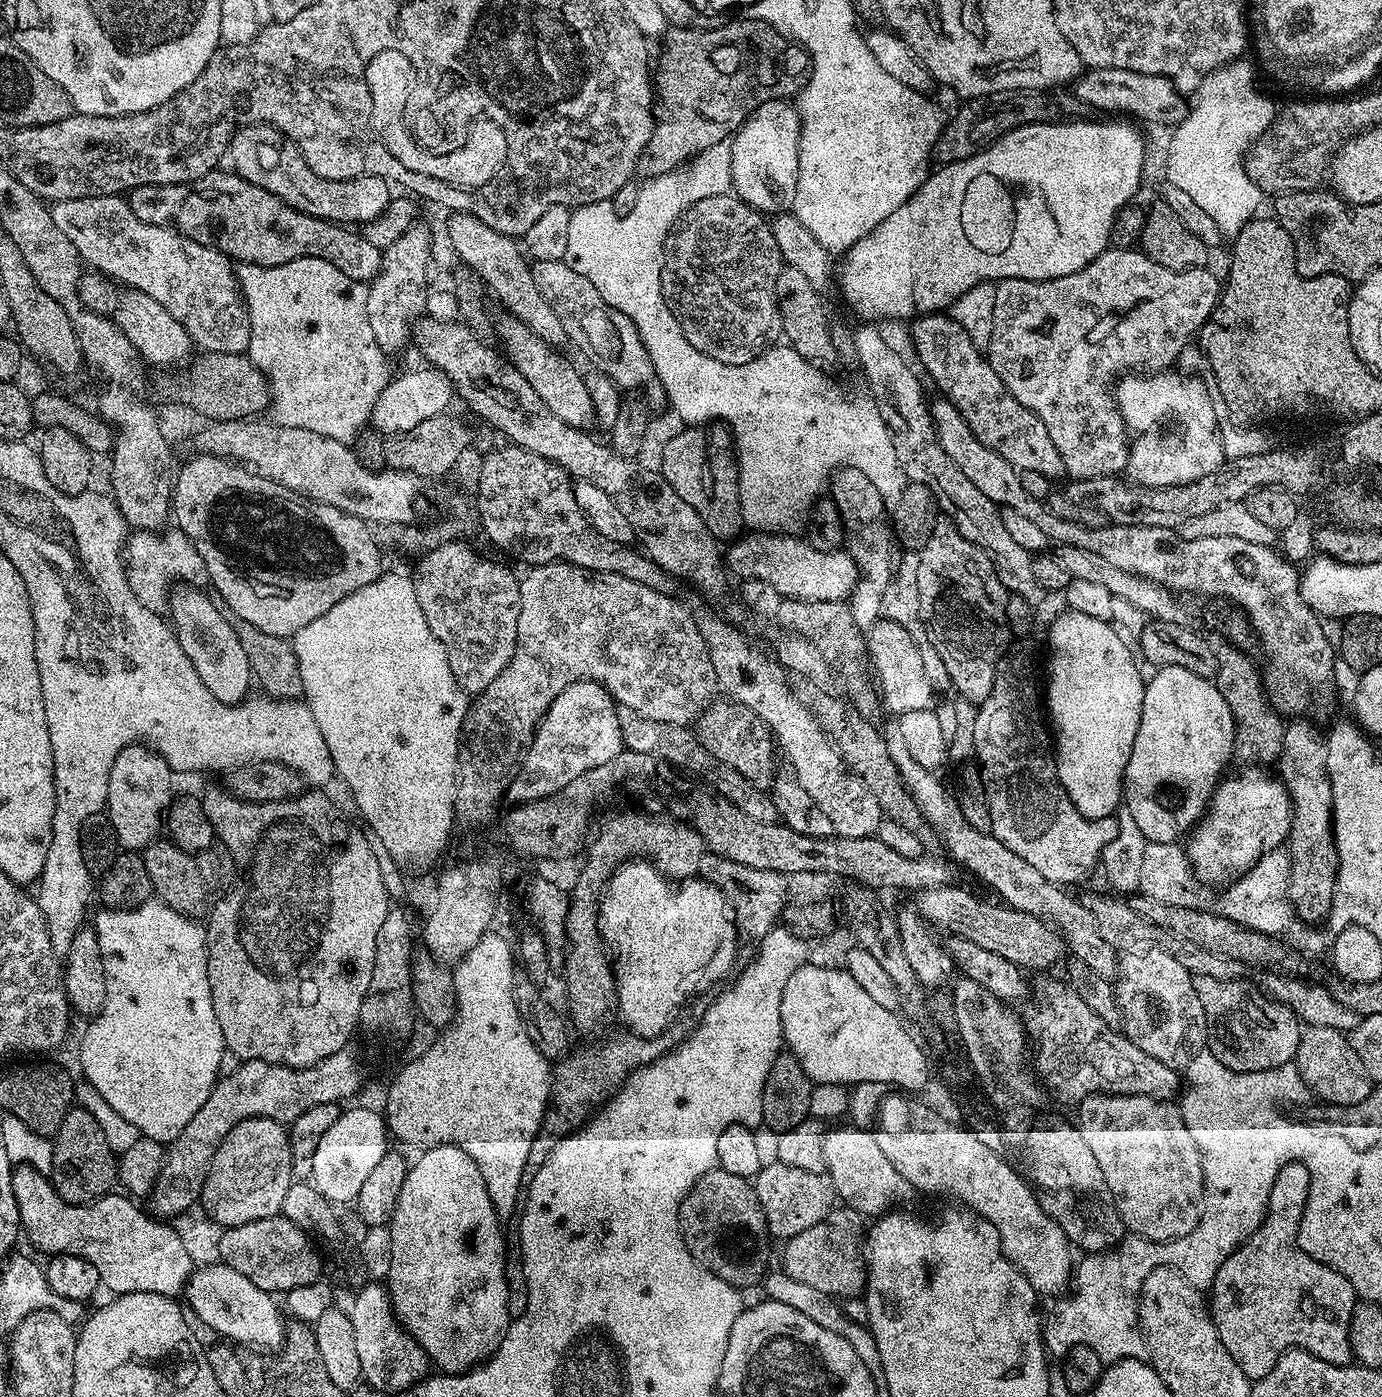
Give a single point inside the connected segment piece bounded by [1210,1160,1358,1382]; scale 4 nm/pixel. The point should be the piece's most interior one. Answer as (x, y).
(1269, 1296)

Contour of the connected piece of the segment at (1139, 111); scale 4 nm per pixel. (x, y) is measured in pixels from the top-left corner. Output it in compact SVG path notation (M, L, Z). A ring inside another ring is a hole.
M1088 68L1076 77L1074 91L1077 98L1088 104L1089 109L1101 108L1104 114L1137 116L1132 118L1145 120L1148 124L1175 126L1183 122L1190 111L1189 101L1184 101L1185 93L1169 77L1142 74L1134 70Z

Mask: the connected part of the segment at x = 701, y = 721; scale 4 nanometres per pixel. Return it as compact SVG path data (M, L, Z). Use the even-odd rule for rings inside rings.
M717 699L696 717L694 731L702 746L706 746L706 750L710 750L710 754L714 754L718 762L730 766L730 770L738 770L738 774L742 774L742 778L746 778L746 782L750 782L755 788L771 789L772 781L778 776L778 750L768 725L762 718L758 718L758 714L754 714L754 710L742 706L736 700Z

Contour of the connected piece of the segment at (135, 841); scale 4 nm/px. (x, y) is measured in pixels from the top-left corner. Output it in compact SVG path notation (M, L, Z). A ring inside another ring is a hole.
M147 746L123 748L114 758L108 783L108 803L106 813L116 828L121 845L128 850L143 850L157 839L156 827L161 827L166 806L174 799L172 792L174 773L164 759Z

